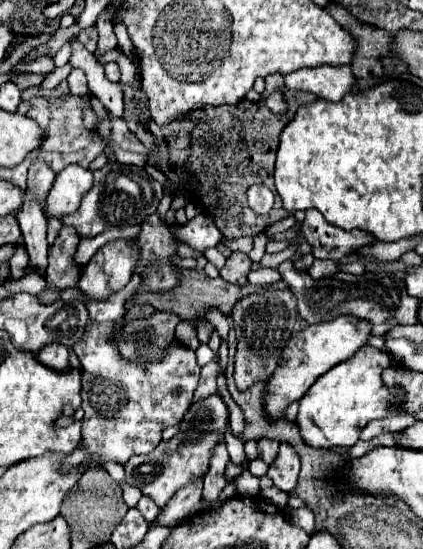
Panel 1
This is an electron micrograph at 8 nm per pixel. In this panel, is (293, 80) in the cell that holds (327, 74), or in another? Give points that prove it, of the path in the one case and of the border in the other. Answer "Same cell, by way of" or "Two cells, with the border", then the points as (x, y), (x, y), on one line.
Same cell, by way of (318, 79), (308, 76)

